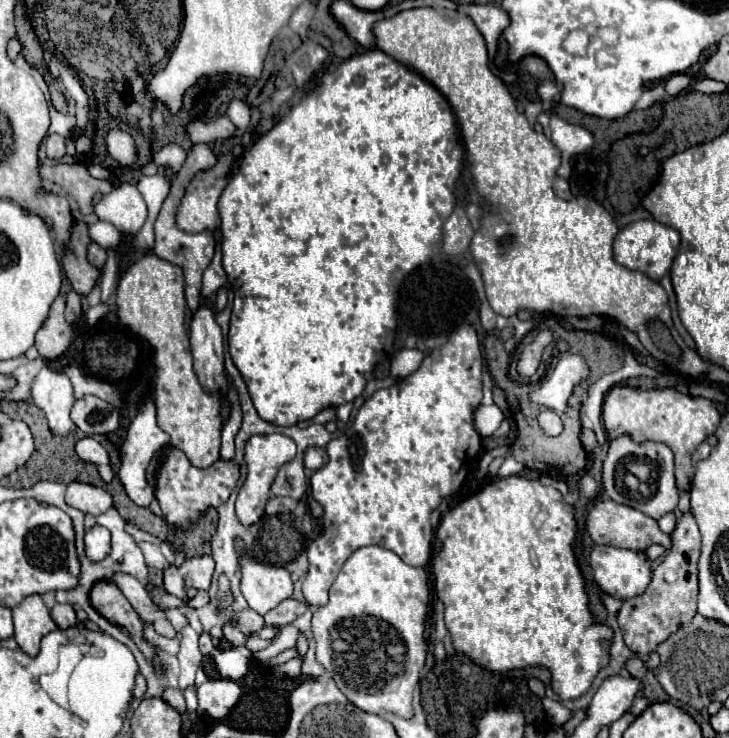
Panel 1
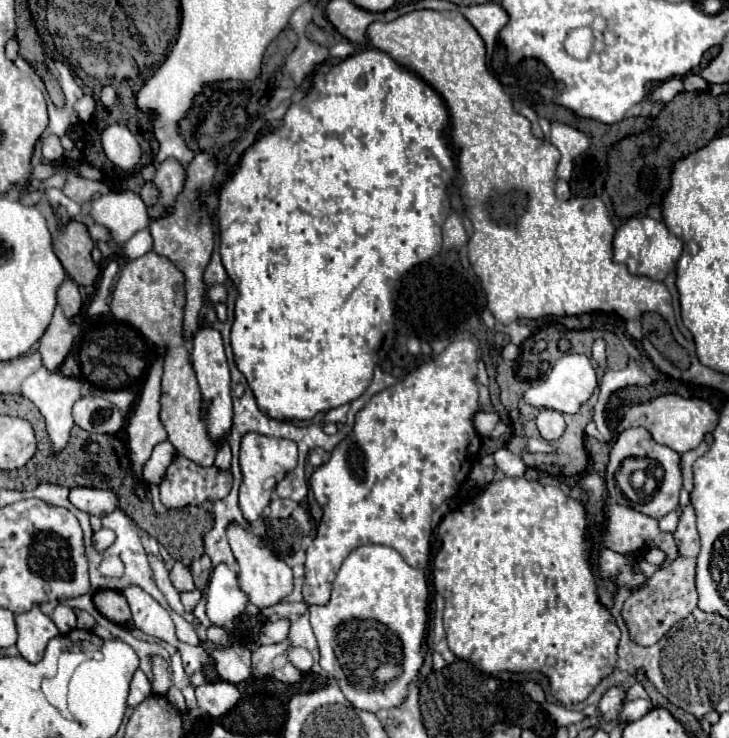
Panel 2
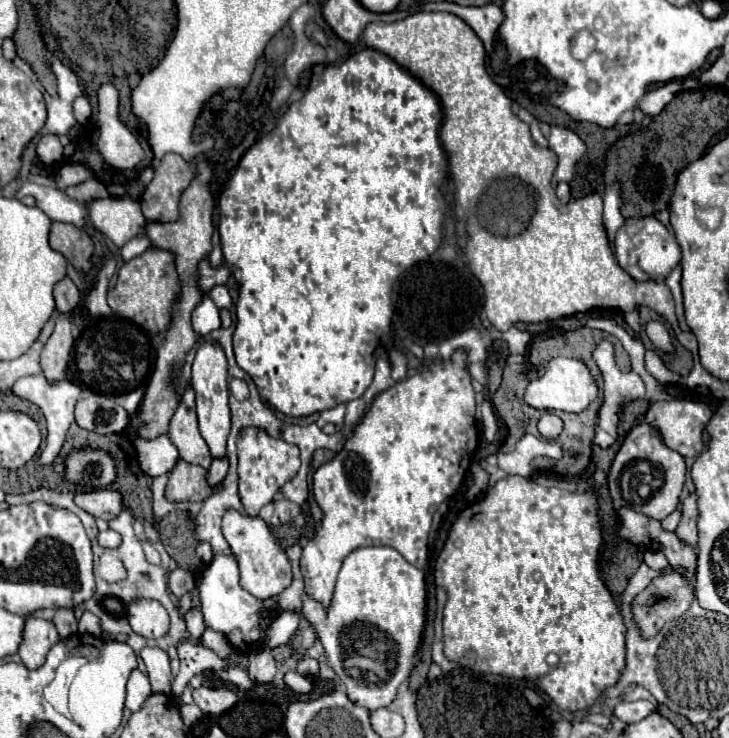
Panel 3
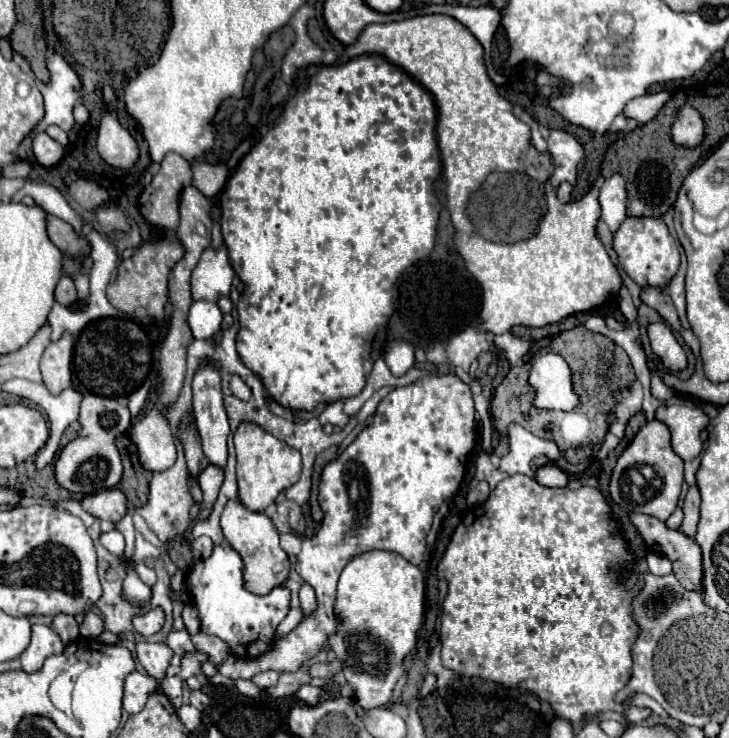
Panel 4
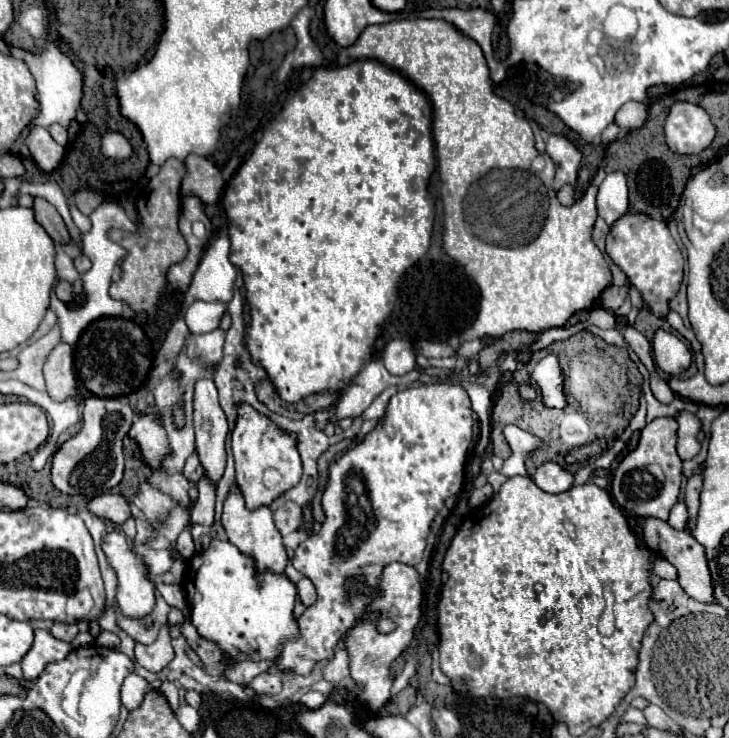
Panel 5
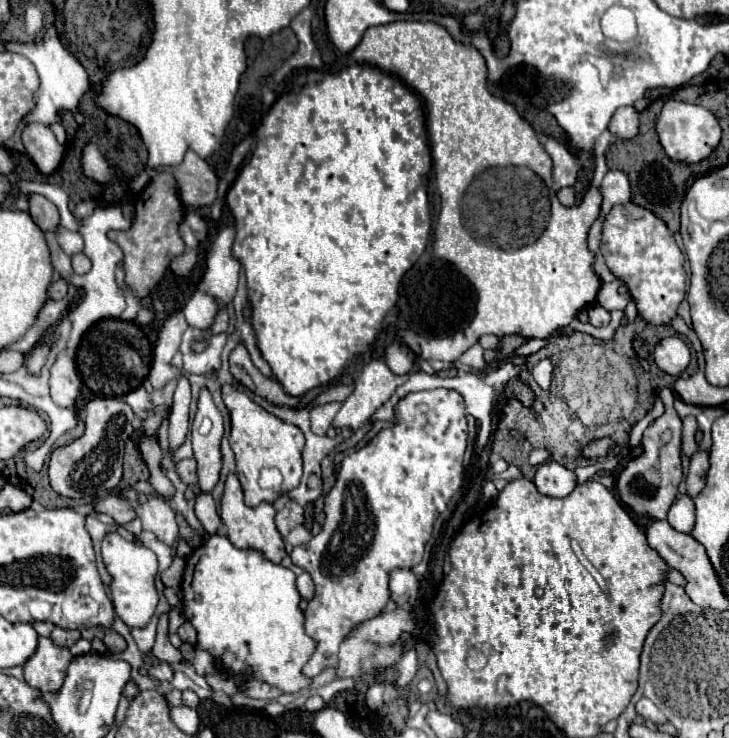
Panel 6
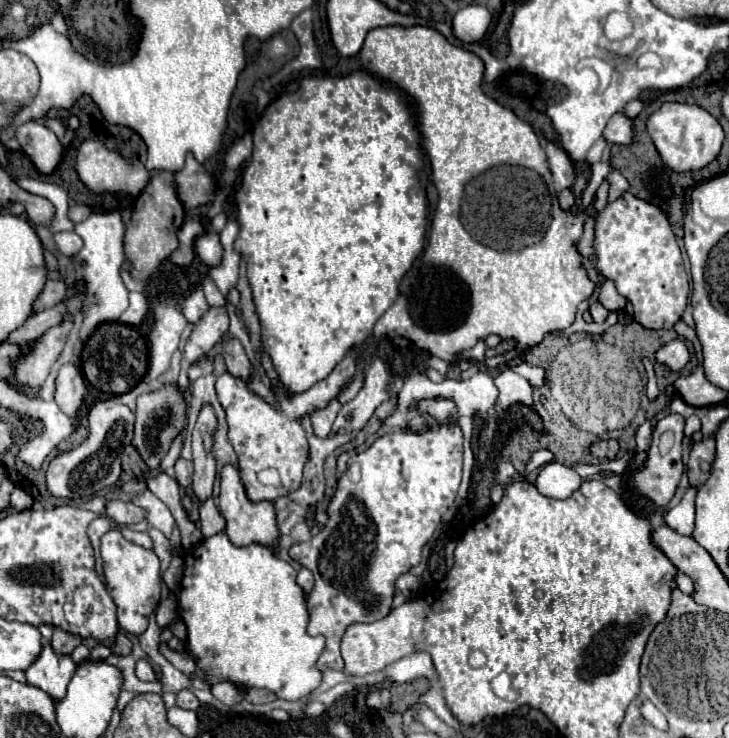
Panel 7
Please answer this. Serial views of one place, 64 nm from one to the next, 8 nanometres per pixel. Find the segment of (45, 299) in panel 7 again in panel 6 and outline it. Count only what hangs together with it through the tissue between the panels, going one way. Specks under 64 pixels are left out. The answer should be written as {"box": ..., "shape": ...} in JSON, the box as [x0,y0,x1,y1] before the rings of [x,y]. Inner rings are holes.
{"box":[48,280,68,300],"shape":[[[56,280],[50,284],[50,290],[48,290],[50,300],[62,300],[62,298],[66,298],[66,294],[68,294],[66,280]]]}

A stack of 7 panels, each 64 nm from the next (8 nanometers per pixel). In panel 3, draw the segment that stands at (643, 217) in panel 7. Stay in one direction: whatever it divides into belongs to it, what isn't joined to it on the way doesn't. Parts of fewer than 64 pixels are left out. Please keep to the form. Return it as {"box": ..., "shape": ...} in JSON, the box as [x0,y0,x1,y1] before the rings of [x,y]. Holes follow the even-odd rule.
{"box":[614,216,682,282],"shape":[[[654,216],[646,218],[628,218],[624,226],[616,232],[614,238],[614,256],[618,264],[634,278],[634,280],[656,280],[664,282],[672,268],[680,262],[682,252],[676,238],[668,232],[668,228],[658,222]]]}

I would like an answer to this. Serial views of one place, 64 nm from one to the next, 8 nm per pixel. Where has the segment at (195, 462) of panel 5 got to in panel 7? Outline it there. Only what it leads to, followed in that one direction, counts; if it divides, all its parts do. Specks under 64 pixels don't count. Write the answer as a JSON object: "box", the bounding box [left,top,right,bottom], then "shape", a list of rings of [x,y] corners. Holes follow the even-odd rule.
{"box":[174,460,194,488],"shape":[[[178,460],[174,468],[176,468],[176,480],[178,480],[178,484],[184,486],[184,488],[190,488],[192,486],[192,474],[194,474],[192,462]]]}

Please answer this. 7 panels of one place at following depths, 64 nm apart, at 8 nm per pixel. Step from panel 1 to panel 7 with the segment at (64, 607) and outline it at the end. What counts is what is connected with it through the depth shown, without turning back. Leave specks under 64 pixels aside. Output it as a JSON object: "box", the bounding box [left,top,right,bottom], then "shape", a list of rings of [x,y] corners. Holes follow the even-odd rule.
{"box":[50,628,82,654],"shape":[[[54,628],[54,636],[52,636],[52,640],[50,640],[52,648],[54,648],[58,654],[70,654],[80,642],[82,642],[80,636],[70,634],[70,632],[64,632],[62,628]]]}

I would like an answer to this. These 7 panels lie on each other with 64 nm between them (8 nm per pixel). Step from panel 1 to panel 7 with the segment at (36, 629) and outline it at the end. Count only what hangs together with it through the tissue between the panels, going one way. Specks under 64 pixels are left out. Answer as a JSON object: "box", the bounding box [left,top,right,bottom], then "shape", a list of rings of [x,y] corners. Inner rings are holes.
{"box":[26,644,76,700],"shape":[[[44,644],[40,656],[26,668],[26,682],[50,694],[52,700],[62,700],[74,670],[76,664],[68,654],[56,654],[50,644]]]}

